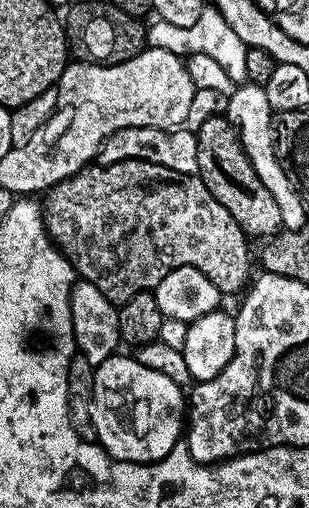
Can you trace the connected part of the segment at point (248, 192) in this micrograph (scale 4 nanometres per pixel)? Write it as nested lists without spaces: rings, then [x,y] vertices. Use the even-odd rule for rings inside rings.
[[[214,115],[204,121],[196,132],[198,139],[199,167],[197,176],[204,181],[208,193],[232,213],[234,220],[242,226],[247,236],[262,235],[269,237],[283,230],[280,221],[280,208],[272,198],[272,193],[264,189],[260,177],[256,177],[256,169],[248,161],[244,153],[244,145],[238,136],[238,129],[223,115]]]

